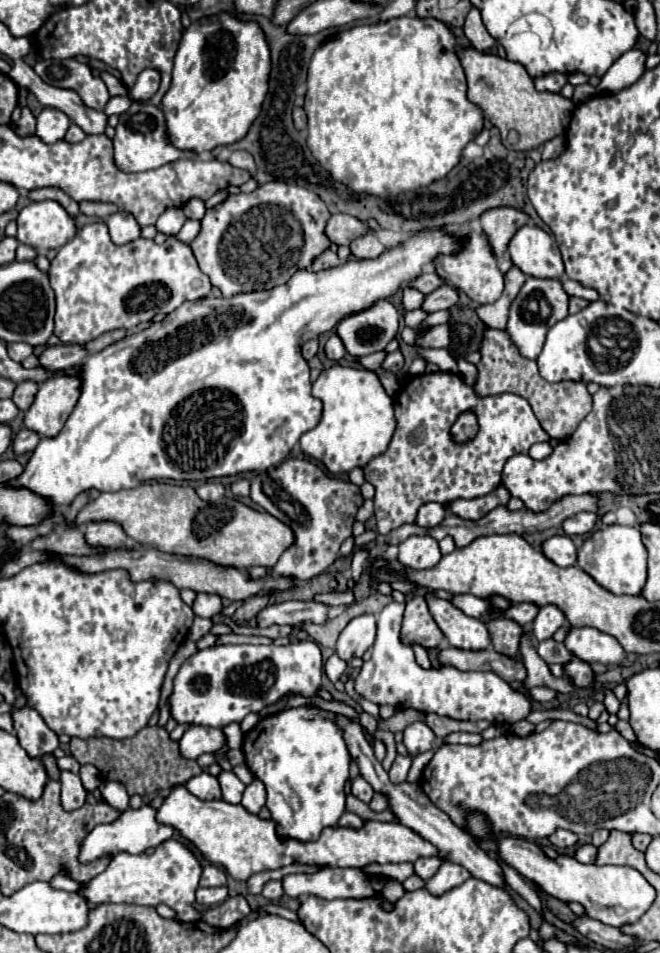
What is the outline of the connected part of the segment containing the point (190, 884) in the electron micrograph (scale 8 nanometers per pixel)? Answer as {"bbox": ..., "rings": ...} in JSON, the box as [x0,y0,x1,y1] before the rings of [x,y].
{"bbox":[82,839,202,923],"rings":[[[168,839],[154,849],[152,855],[138,853],[118,853],[112,857],[106,871],[94,877],[90,883],[82,885],[82,895],[92,903],[134,903],[134,905],[152,905],[166,903],[176,911],[176,921],[192,923],[202,917],[194,907],[194,893],[198,889],[198,881],[202,875],[202,867],[196,857],[176,839]]]}

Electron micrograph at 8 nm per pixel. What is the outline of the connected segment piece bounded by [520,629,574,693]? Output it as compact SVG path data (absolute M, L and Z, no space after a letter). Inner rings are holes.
M526 629L526 633L522 635L522 659L526 665L526 679L522 681L522 685L526 689L530 687L548 687L560 693L572 693L574 687L570 685L570 681L558 681L558 677L554 677L546 665L546 661L540 659L540 655L536 653L536 641L530 637L530 631Z

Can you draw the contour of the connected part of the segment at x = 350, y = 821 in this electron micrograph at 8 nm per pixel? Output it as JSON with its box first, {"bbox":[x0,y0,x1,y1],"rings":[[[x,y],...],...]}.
{"bbox":[338,813,364,829],"rings":[[[344,813],[344,815],[340,817],[338,825],[340,825],[340,827],[350,827],[350,829],[360,829],[360,827],[364,825],[364,819],[360,819],[360,817],[354,815],[354,813]]]}

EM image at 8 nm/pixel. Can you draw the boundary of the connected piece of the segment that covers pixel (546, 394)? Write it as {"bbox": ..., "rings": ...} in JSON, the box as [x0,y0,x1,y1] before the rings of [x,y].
{"bbox":[476,329,592,439],"rings":[[[486,329],[482,335],[482,361],[478,363],[478,383],[476,393],[478,395],[498,395],[498,393],[516,393],[524,397],[536,419],[540,421],[542,429],[552,439],[566,439],[574,433],[578,423],[590,413],[592,409],[592,397],[586,391],[586,385],[574,383],[574,381],[560,381],[560,383],[548,383],[538,377],[536,361],[526,361],[518,349],[514,349],[514,343],[506,335],[506,331],[498,329]]]}

